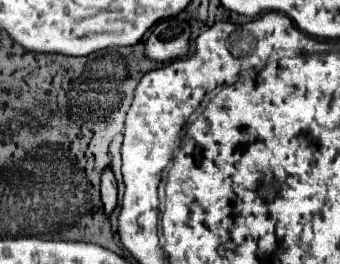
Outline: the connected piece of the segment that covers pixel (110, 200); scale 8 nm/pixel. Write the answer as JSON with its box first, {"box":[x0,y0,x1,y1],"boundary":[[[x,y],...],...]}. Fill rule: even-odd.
{"box":[101,169,117,215],"boundary":[[[105,169],[105,175],[101,177],[101,201],[105,207],[105,215],[111,215],[117,205],[117,183],[111,169]]]}

